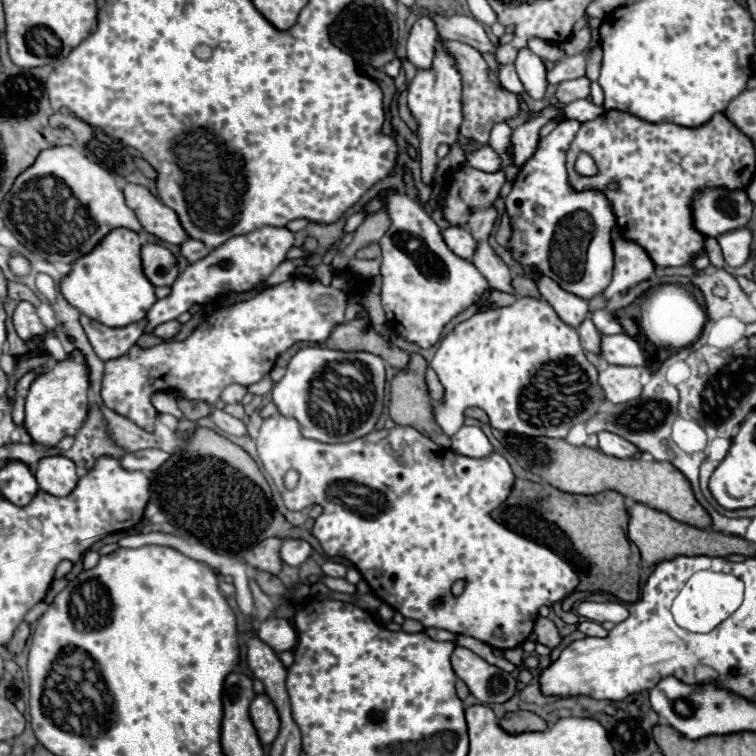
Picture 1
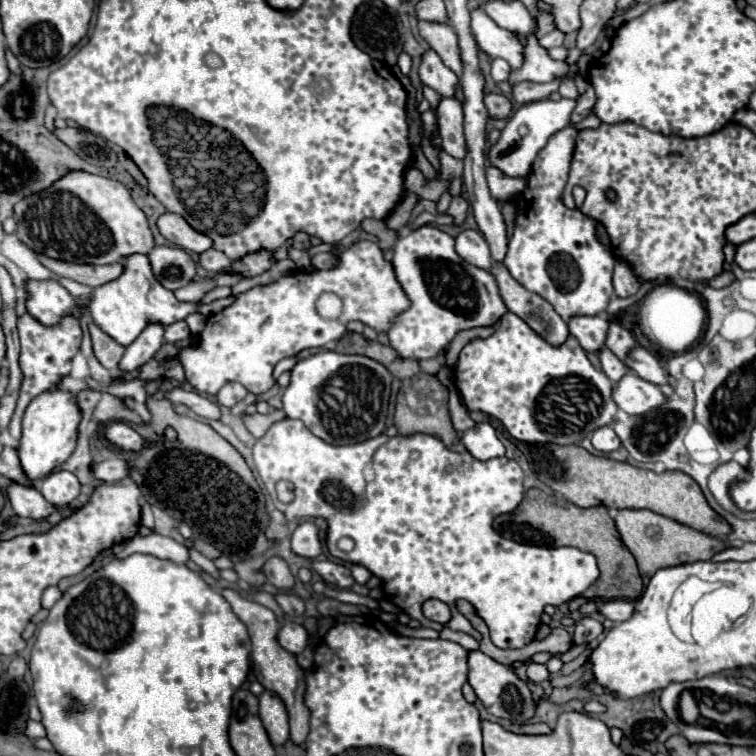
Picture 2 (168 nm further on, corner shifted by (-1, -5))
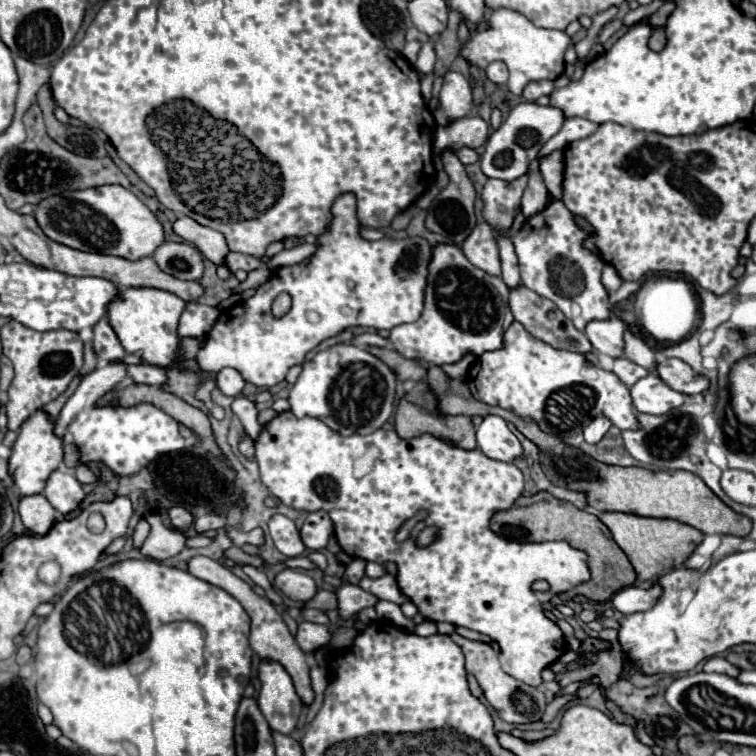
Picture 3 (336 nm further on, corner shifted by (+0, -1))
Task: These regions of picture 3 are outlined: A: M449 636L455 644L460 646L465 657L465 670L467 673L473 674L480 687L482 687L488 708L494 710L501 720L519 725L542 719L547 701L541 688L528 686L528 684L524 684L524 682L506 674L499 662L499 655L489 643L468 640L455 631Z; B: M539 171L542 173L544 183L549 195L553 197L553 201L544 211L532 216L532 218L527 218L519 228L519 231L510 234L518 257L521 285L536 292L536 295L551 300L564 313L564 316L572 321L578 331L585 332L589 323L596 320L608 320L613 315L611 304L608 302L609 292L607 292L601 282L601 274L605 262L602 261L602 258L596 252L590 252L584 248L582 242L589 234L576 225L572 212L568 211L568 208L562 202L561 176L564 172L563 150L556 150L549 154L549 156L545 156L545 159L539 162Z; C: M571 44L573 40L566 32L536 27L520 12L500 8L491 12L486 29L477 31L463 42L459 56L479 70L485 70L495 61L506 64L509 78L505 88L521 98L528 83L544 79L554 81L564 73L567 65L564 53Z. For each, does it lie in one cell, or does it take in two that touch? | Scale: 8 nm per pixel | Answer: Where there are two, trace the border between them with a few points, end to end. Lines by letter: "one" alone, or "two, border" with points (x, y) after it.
A: one
B: one
C: one

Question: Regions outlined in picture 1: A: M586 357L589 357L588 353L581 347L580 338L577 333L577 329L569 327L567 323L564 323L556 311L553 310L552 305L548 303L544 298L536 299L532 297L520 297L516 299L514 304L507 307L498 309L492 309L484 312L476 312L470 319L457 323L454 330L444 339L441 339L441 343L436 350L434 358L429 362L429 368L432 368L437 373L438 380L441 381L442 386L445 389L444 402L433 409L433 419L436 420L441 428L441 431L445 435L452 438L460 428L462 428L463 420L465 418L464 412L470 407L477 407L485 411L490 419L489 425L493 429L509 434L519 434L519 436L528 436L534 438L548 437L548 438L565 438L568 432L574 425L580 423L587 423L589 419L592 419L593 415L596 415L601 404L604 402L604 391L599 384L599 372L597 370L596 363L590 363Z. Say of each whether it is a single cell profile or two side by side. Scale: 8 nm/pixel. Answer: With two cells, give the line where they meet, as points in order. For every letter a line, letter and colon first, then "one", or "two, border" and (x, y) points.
A: one

